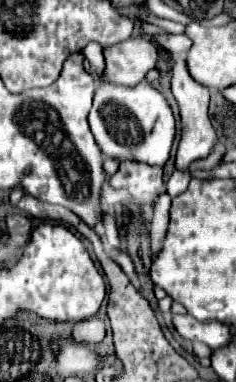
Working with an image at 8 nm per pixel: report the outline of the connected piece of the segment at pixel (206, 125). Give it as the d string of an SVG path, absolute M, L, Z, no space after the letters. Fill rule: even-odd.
M179 58L175 62L175 68L173 68L173 78L171 78L171 90L173 90L173 96L179 104L179 110L181 110L181 140L179 140L179 146L177 146L177 160L175 160L175 166L177 168L189 168L195 160L201 160L205 158L207 154L211 154L211 148L217 144L217 134L211 126L211 120L209 120L209 114L207 114L207 108L209 108L209 90L201 84L197 84L189 74L187 74L187 66L185 66L185 60Z

